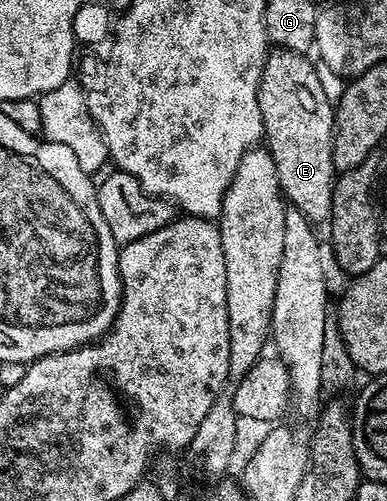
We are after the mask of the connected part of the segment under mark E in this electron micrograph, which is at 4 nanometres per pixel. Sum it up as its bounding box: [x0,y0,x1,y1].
[259,49,337,224]

